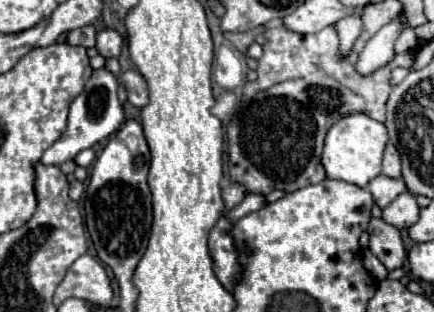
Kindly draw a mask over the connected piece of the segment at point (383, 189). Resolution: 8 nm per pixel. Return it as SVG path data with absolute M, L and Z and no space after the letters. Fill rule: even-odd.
M379 175L375 177L367 189L371 191L373 195L373 201L375 205L379 205L381 209L385 209L393 199L397 199L407 187L403 183L403 179L391 179L391 177L385 177L385 175Z

